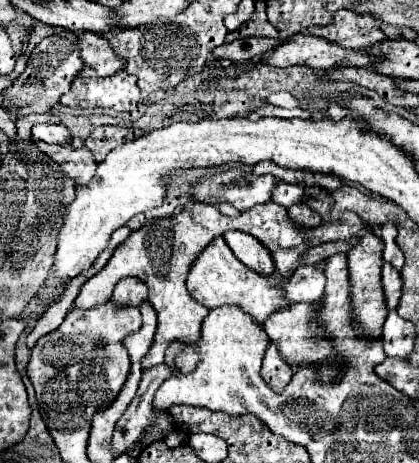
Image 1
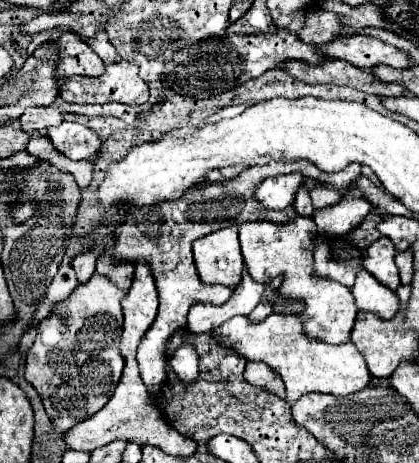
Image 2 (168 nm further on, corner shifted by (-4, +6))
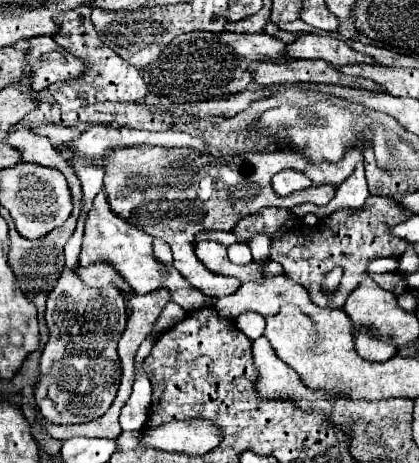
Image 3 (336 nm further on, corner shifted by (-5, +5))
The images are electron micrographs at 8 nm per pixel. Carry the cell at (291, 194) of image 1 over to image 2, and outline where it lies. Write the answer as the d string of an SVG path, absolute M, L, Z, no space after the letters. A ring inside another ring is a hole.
M301 184L301 190L297 190L295 194L295 210L301 214L301 216L311 216L313 214L313 206L311 206L311 198L309 198L309 190L305 184Z

